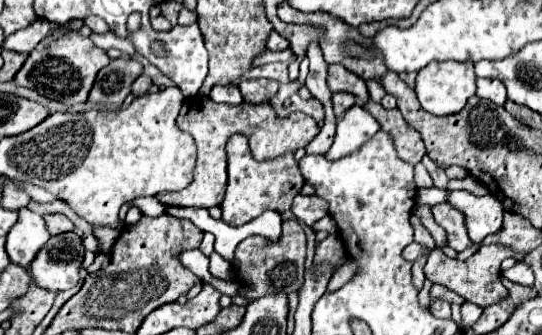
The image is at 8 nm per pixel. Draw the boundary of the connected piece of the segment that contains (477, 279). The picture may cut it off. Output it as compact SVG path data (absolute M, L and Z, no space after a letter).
M485 245L473 257L459 261L459 259L449 259L443 251L435 249L427 259L425 277L431 283L445 285L447 289L455 291L457 295L461 295L463 299L467 299L479 307L487 307L491 303L499 303L499 299L503 299L503 295L507 295L507 289L503 287L503 283L499 279L499 265L507 257L515 257L516 260L520 261L524 259L525 254L517 253L505 245Z

